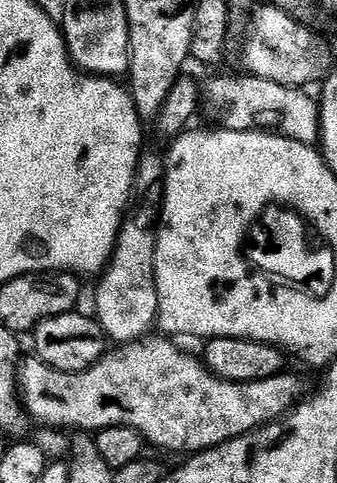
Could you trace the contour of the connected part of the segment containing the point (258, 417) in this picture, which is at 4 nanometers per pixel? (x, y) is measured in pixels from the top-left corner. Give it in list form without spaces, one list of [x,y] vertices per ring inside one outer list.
[[[145,337],[134,343],[117,346],[85,371],[59,371],[41,359],[25,358],[18,371],[18,387],[29,416],[48,427],[76,427],[72,429],[84,433],[95,433],[114,425],[126,425],[130,429],[138,429],[140,436],[151,446],[153,443],[164,451],[199,453],[267,427],[269,423],[285,418],[301,402],[300,394],[304,387],[289,373],[253,383],[231,383],[213,375],[197,356],[195,359],[182,348],[175,347],[171,338],[152,338]]]

